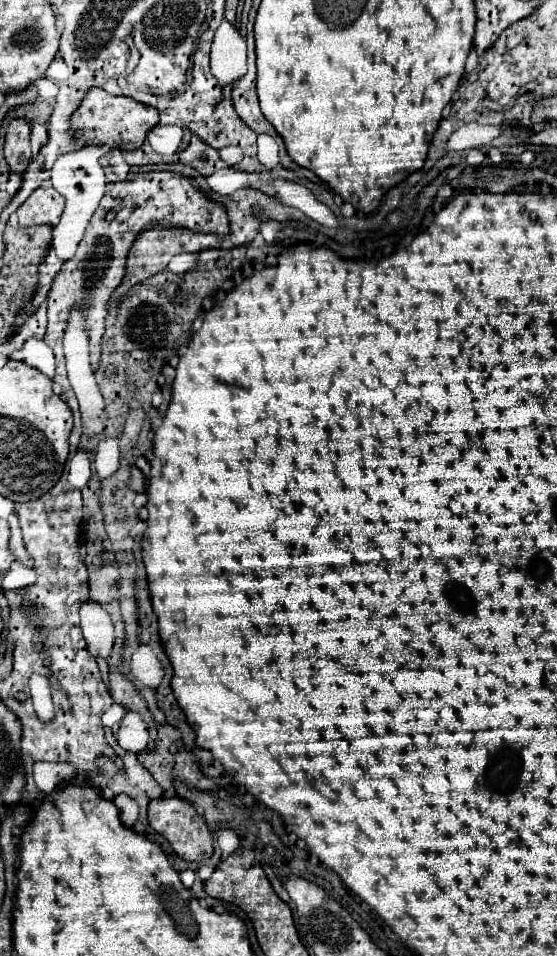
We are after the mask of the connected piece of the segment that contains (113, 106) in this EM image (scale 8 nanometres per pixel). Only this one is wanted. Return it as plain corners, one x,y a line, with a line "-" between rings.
91,87
79,107
71,115
71,131
81,145
109,145
125,151
135,151
143,145
147,131
159,123
155,107
139,103
131,97
113,97
99,87

